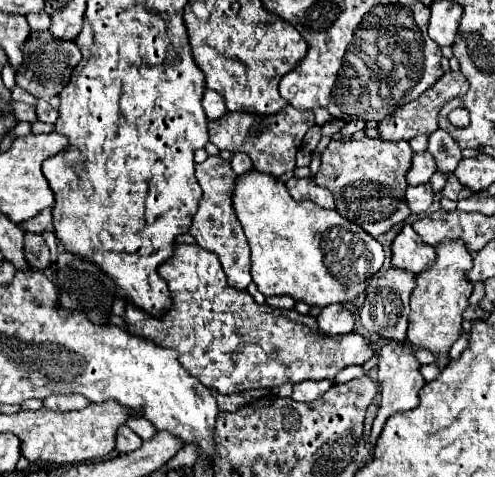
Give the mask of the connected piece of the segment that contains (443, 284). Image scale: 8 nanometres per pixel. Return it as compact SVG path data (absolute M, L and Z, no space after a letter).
M440 243L440 247L436 247L436 263L416 277L416 287L410 297L406 341L414 347L434 353L440 369L446 367L450 359L448 351L462 333L462 313L468 307L468 297L474 289L464 277L468 267L472 267L472 255L464 243Z

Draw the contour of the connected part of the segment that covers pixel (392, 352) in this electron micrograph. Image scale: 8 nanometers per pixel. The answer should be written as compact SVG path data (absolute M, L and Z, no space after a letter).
M386 341L380 345L378 349L378 381L380 381L380 393L382 393L382 403L378 409L378 415L374 419L372 431L370 431L370 445L376 445L376 439L382 433L382 427L386 423L386 419L390 415L394 415L396 411L408 411L418 407L418 391L424 387L424 377L418 371L420 363L416 361L416 357L412 355L412 351L408 347L404 347L404 343L392 343Z

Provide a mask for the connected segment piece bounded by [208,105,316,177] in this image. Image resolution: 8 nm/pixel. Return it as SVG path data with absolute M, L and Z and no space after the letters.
M286 105L284 111L276 115L248 115L240 111L226 113L216 123L208 123L208 133L210 133L210 143L214 143L218 149L228 149L234 153L242 151L252 159L256 171L280 177L296 167L296 153L300 149L302 137L314 125L316 119L312 111L300 111Z

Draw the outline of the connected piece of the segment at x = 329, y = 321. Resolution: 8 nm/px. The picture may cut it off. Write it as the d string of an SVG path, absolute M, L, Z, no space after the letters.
M328 305L318 315L318 329L324 335L350 333L354 327L354 315L344 305Z

